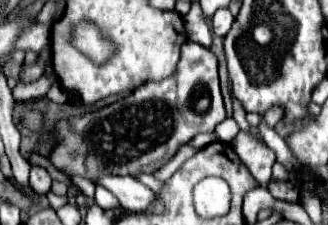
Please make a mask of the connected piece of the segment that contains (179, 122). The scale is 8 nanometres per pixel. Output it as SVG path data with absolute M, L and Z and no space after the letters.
M186 41L174 75L158 83L148 81L122 101L68 119L56 121L54 131L58 143L56 151L48 155L48 161L58 171L68 177L84 177L92 183L96 183L100 175L138 177L140 173L154 173L194 135L212 133L214 127L226 119L216 55L194 41Z

